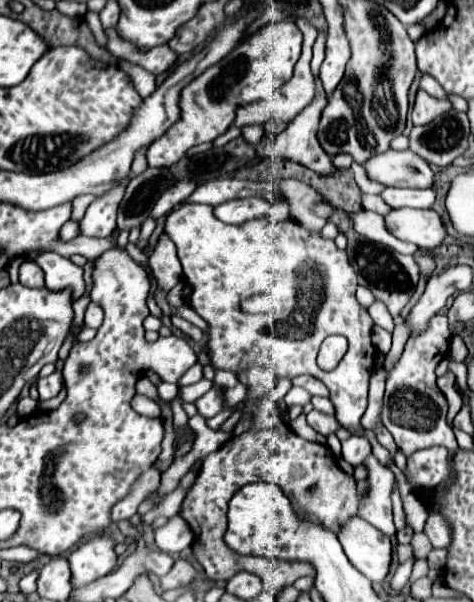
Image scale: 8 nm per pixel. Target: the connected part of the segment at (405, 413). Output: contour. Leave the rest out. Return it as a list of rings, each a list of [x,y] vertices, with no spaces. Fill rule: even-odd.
[[[438,314],[430,320],[430,326],[424,334],[414,336],[406,342],[402,358],[390,372],[386,380],[386,394],[382,406],[382,424],[394,436],[396,446],[408,458],[412,452],[430,446],[444,446],[454,448],[456,438],[448,424],[448,402],[436,386],[434,368],[447,356],[450,347],[451,333],[448,326],[448,316]],[[454,442],[454,444],[452,444]]]

